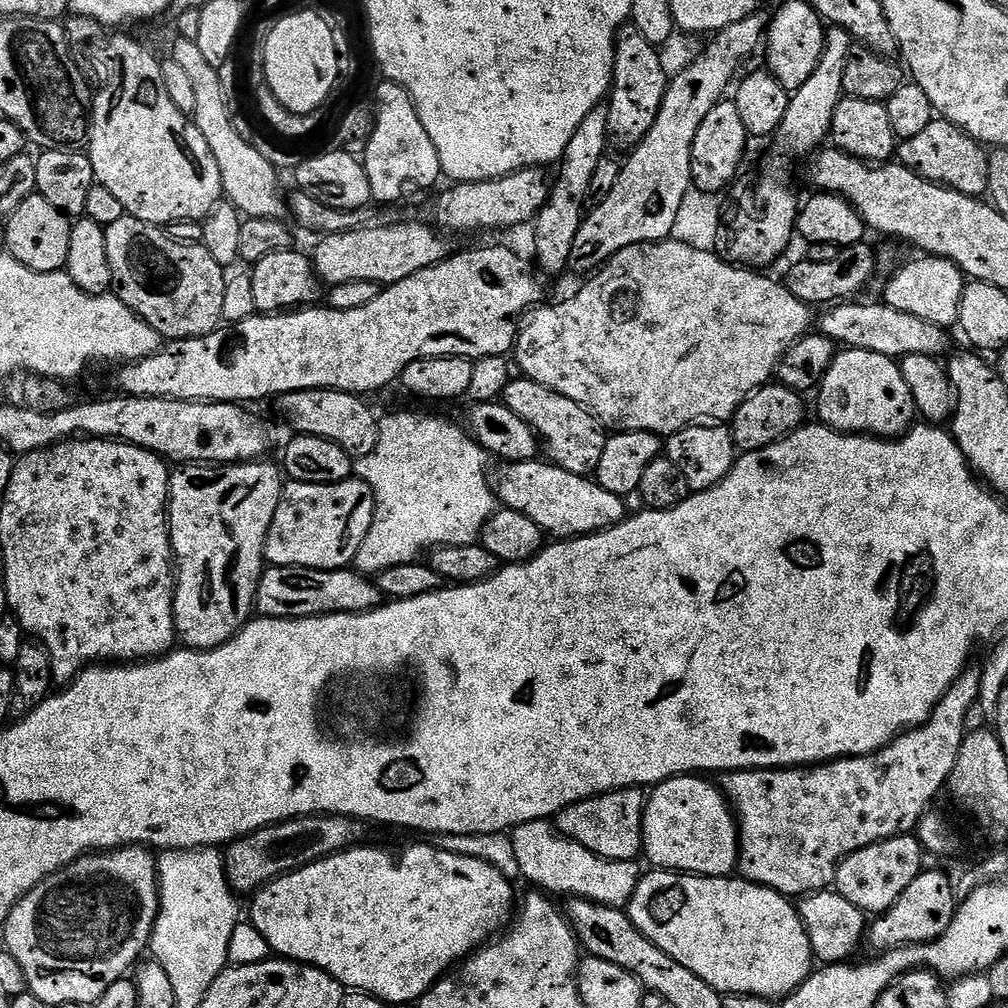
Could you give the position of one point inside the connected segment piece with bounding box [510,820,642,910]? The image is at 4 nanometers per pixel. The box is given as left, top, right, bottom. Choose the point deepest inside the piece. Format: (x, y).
(549, 861)

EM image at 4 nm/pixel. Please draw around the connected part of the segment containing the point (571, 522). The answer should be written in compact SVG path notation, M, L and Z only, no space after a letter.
M540 458L521 464L504 462L499 467L490 476L492 493L497 501L518 514L526 514L530 522L537 524L545 534L557 541L593 536L595 532L605 532L615 524L621 524L626 518L625 497L602 490L602 486L588 476L570 474L570 470L562 470L558 465Z

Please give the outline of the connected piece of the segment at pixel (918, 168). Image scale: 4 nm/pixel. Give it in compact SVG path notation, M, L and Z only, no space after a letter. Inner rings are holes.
M934 118L926 130L914 134L914 138L900 140L898 144L898 160L931 184L940 184L943 188L953 188L967 196L983 197L988 191L990 182L989 153L985 145L974 139L950 121Z

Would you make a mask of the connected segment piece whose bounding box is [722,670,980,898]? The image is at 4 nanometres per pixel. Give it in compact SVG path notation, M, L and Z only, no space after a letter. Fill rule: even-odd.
M966 670L956 679L955 684L950 686L950 690L942 698L942 702L932 711L932 716L927 724L921 728L914 728L907 732L901 732L892 743L886 745L881 752L870 756L848 756L844 760L830 760L826 764L815 766L805 766L803 768L751 768L749 772L729 772L723 777L722 791L734 813L734 819L738 825L740 833L740 862L738 872L741 877L755 884L761 884L767 888L781 892L789 898L803 898L811 896L813 892L822 892L831 889L836 882L836 871L838 866L850 854L862 850L866 846L876 844L880 840L888 840L891 836L902 836L912 834L920 827L921 820L924 819L928 808L932 804L932 799L941 791L945 791L948 779L952 776L954 762L958 762L958 754L964 745L964 737L968 724L968 711L972 707L977 707L980 699L980 672Z

